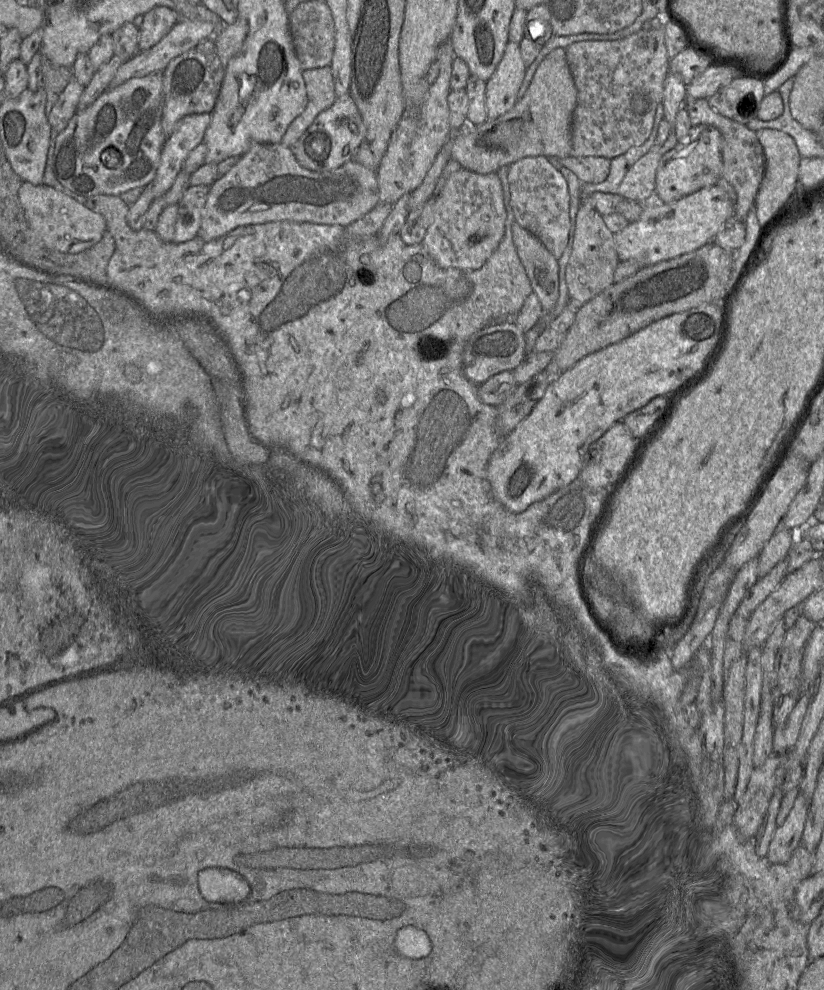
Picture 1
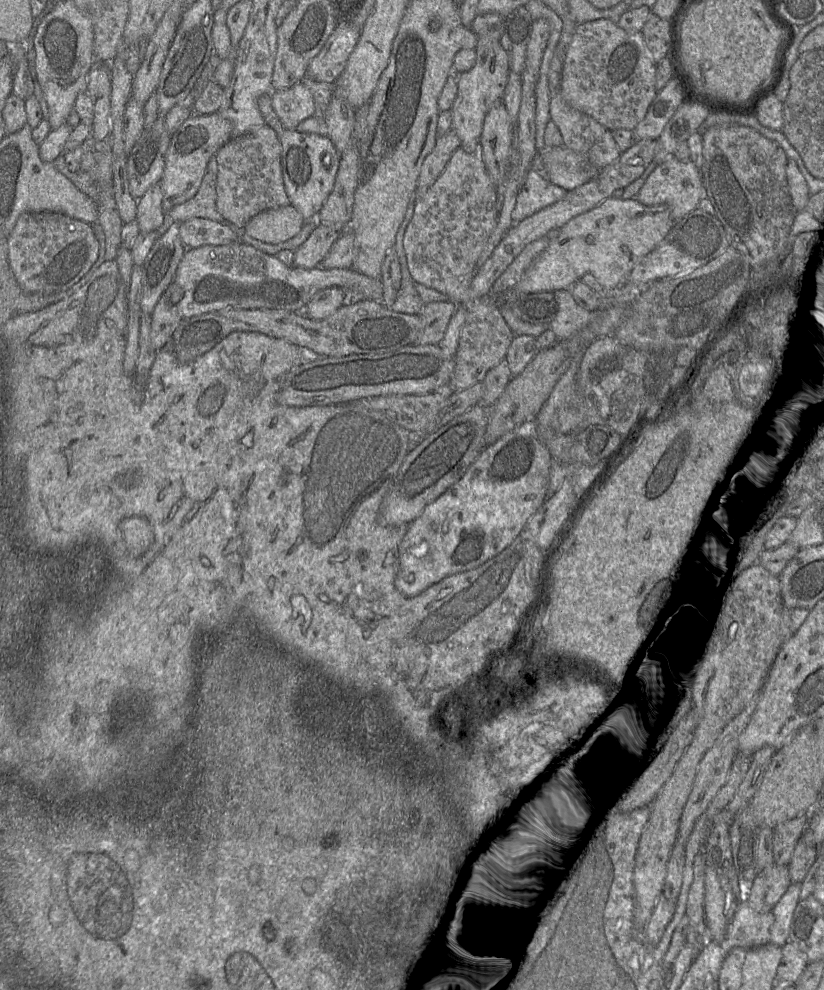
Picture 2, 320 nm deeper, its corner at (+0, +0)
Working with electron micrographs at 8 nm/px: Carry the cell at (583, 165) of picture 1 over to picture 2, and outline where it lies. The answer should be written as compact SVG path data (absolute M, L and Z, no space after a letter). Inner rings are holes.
M529 170L512 212L513 224L559 202L566 194L563 188L544 179L534 170Z

